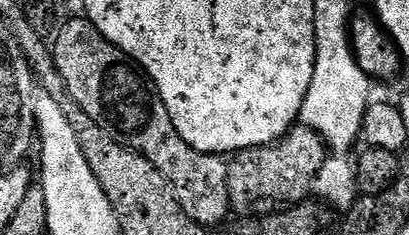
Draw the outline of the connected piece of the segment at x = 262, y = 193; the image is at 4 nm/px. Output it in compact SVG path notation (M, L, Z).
M295 127L273 145L265 145L259 149L245 149L243 153L233 154L229 162L228 171L228 199L231 210L242 217L255 217L261 219L290 209L294 205L301 205L311 196L313 180L320 173L328 158L326 142L314 129Z

